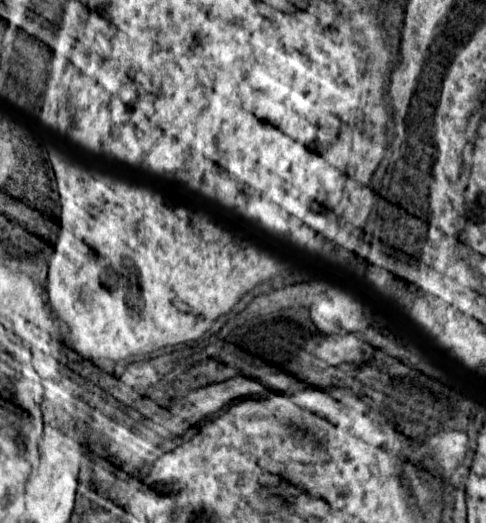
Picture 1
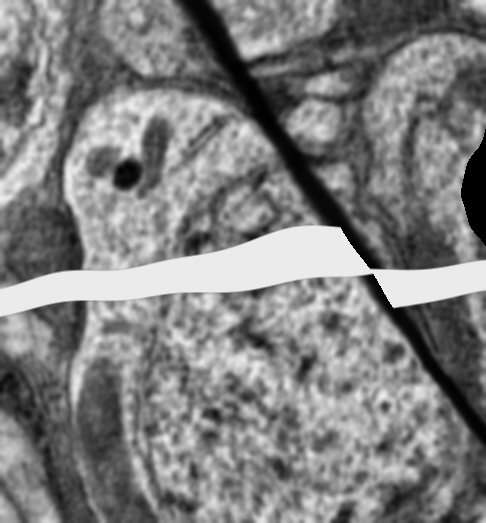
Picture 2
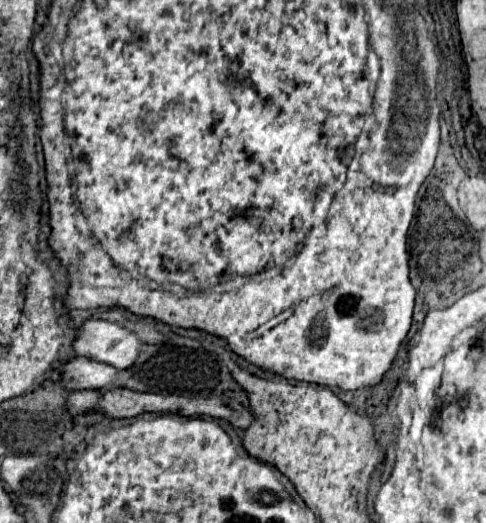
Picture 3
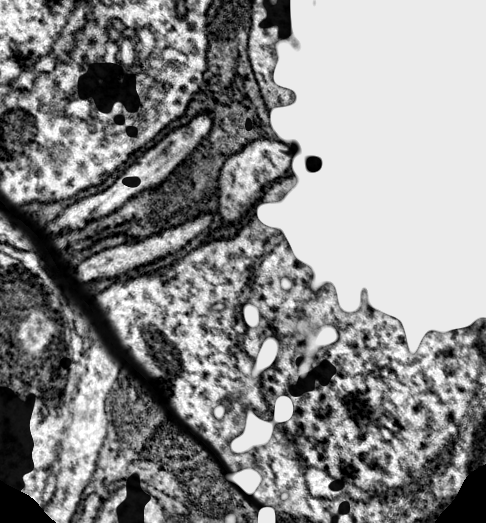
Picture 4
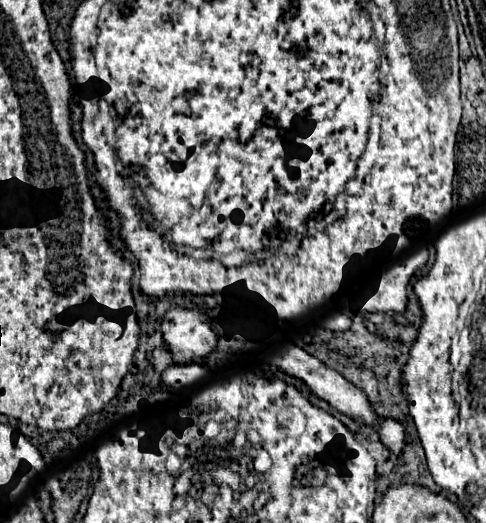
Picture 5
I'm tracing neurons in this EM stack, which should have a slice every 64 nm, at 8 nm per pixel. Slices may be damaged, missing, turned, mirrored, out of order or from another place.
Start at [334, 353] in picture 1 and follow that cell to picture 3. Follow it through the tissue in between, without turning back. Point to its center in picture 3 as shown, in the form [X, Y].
[82, 374]

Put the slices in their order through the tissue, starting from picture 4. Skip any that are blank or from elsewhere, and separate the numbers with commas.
4, 5, 1, 2, 3

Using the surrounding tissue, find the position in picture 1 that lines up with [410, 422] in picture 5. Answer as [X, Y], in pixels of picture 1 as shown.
[85, 461]

